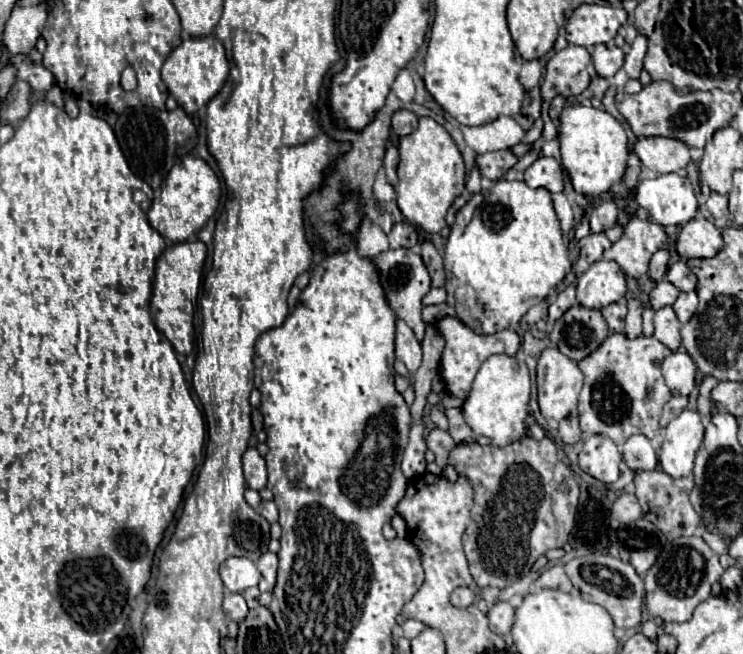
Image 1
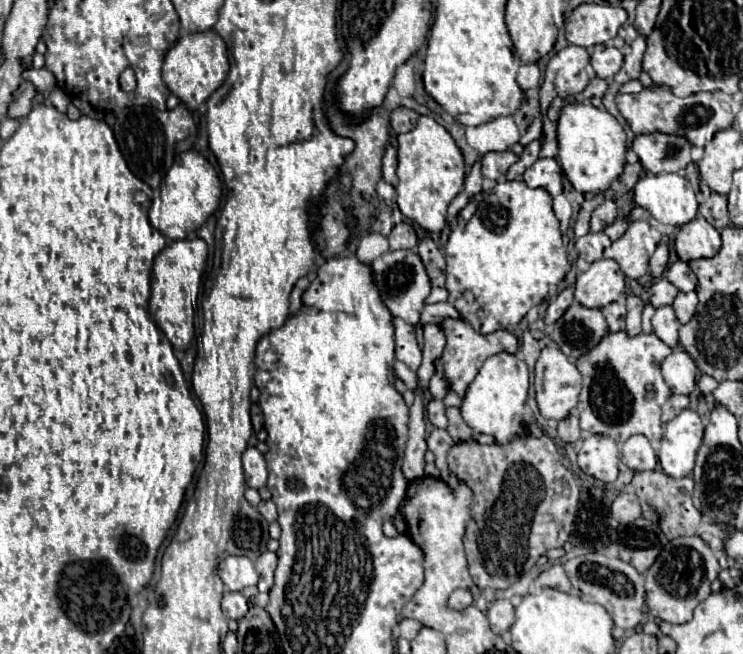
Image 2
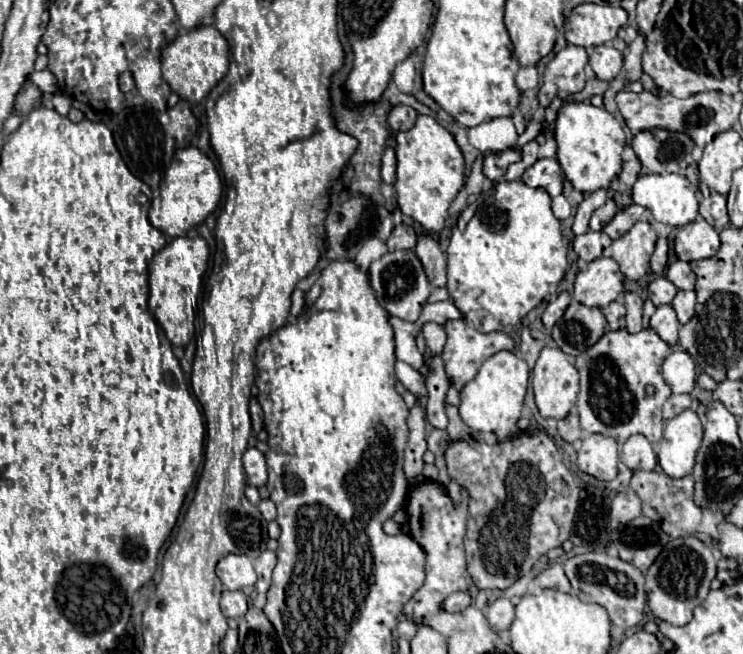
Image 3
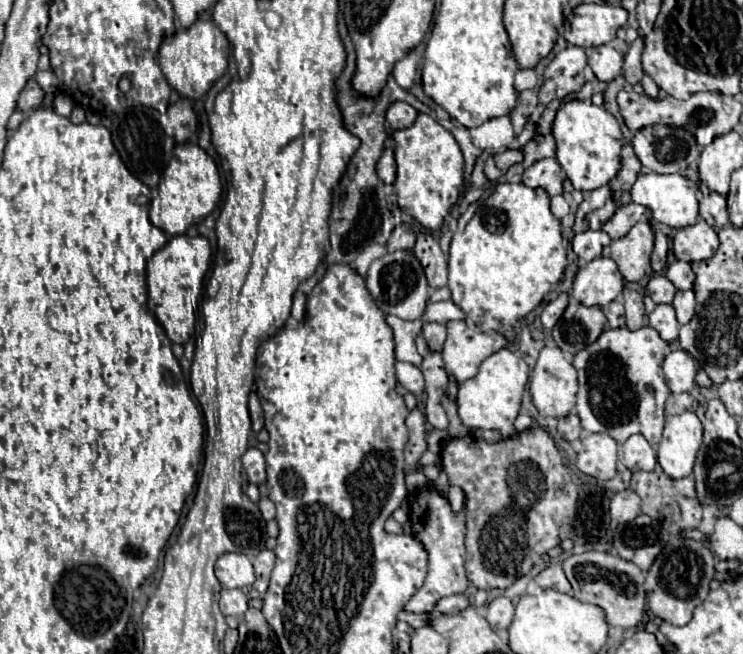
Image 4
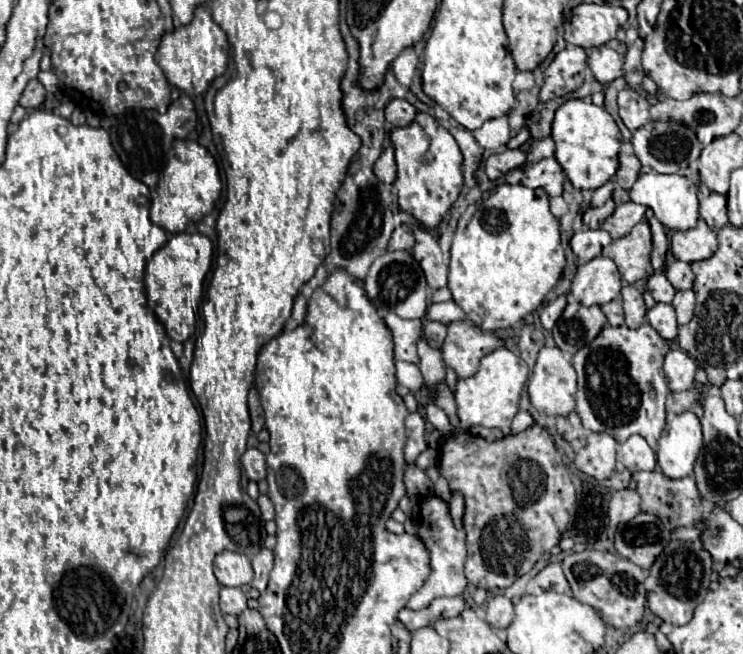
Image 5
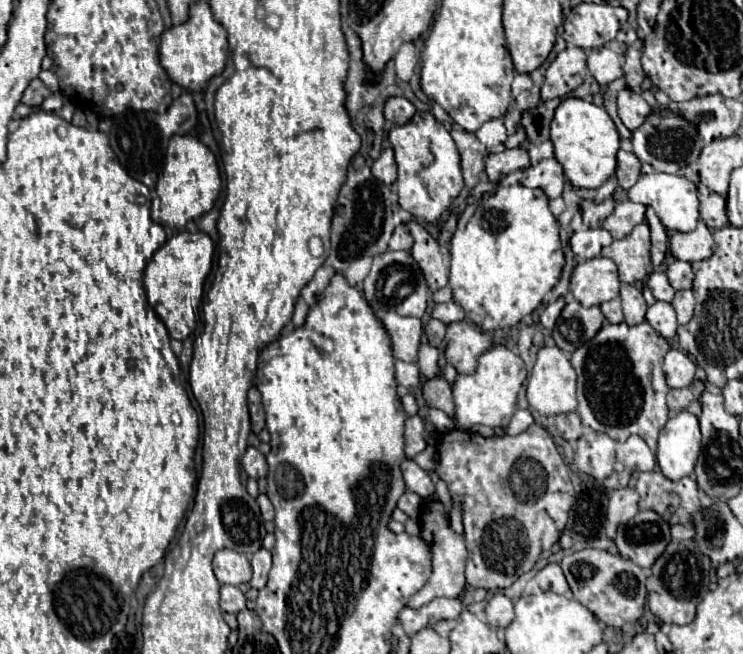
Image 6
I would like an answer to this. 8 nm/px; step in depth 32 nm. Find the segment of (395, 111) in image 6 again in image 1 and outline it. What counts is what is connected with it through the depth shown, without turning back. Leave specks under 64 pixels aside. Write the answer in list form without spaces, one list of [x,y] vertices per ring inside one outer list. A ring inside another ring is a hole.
[[[398,110],[394,112],[392,116],[392,130],[398,134],[398,136],[404,136],[408,132],[412,132],[418,124],[418,116],[410,110]]]

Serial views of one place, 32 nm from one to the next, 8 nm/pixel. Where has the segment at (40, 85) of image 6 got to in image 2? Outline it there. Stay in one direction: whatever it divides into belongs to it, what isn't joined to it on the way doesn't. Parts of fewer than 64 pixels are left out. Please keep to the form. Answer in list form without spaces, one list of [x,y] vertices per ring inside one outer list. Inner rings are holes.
[[[24,80],[20,84],[20,88],[16,90],[16,96],[14,96],[14,100],[12,100],[10,108],[8,108],[8,116],[12,116],[12,118],[24,118],[24,116],[28,116],[28,112],[34,106],[36,94],[38,94],[38,90],[34,88],[34,84],[28,82],[28,80]]]

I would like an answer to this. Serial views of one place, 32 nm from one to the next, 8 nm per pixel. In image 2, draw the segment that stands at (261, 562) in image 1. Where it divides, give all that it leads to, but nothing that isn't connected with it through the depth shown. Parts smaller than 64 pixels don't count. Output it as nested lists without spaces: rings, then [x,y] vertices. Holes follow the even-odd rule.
[[[264,552],[256,558],[256,570],[260,574],[260,582],[258,582],[258,590],[260,592],[268,592],[272,586],[272,576],[274,576],[274,568],[276,568],[276,554],[274,552]]]

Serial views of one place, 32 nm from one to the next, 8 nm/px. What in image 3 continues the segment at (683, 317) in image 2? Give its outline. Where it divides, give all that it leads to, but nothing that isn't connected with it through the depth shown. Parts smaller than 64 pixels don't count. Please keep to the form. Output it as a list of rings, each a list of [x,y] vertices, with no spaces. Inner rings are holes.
[[[692,290],[676,294],[676,298],[672,302],[672,308],[676,310],[680,324],[690,322],[690,318],[694,316],[694,306],[696,306],[696,294]]]

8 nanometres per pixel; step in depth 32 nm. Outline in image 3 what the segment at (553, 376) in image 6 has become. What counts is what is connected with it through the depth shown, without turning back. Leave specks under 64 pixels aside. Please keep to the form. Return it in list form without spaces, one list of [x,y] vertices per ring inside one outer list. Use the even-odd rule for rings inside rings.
[[[544,348],[532,370],[534,402],[544,418],[564,418],[576,404],[578,372],[560,348]]]

